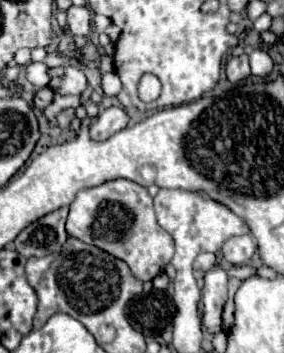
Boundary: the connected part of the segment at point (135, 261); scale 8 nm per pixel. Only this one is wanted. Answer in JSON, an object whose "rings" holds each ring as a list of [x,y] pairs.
{"rings":[[[110,180],[100,186],[80,190],[76,200],[70,204],[66,232],[68,236],[74,236],[86,244],[94,244],[104,252],[124,260],[142,282],[154,280],[172,260],[170,234],[156,222],[148,190],[130,180]]]}

